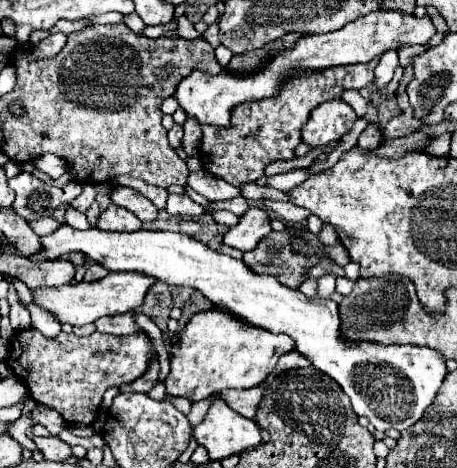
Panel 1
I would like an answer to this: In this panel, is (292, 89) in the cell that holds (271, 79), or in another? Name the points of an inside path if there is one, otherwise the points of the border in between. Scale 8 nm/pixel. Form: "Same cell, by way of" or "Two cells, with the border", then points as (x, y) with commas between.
Two cells, with the border (240, 104), (276, 96), (281, 89), (282, 83), (287, 81), (292, 75), (296, 75), (296, 73), (318, 72), (326, 68)

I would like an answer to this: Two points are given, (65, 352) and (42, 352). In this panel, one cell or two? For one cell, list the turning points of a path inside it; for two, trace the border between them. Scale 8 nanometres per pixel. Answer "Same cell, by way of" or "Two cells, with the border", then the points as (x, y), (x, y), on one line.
Same cell, by way of (54, 354)

